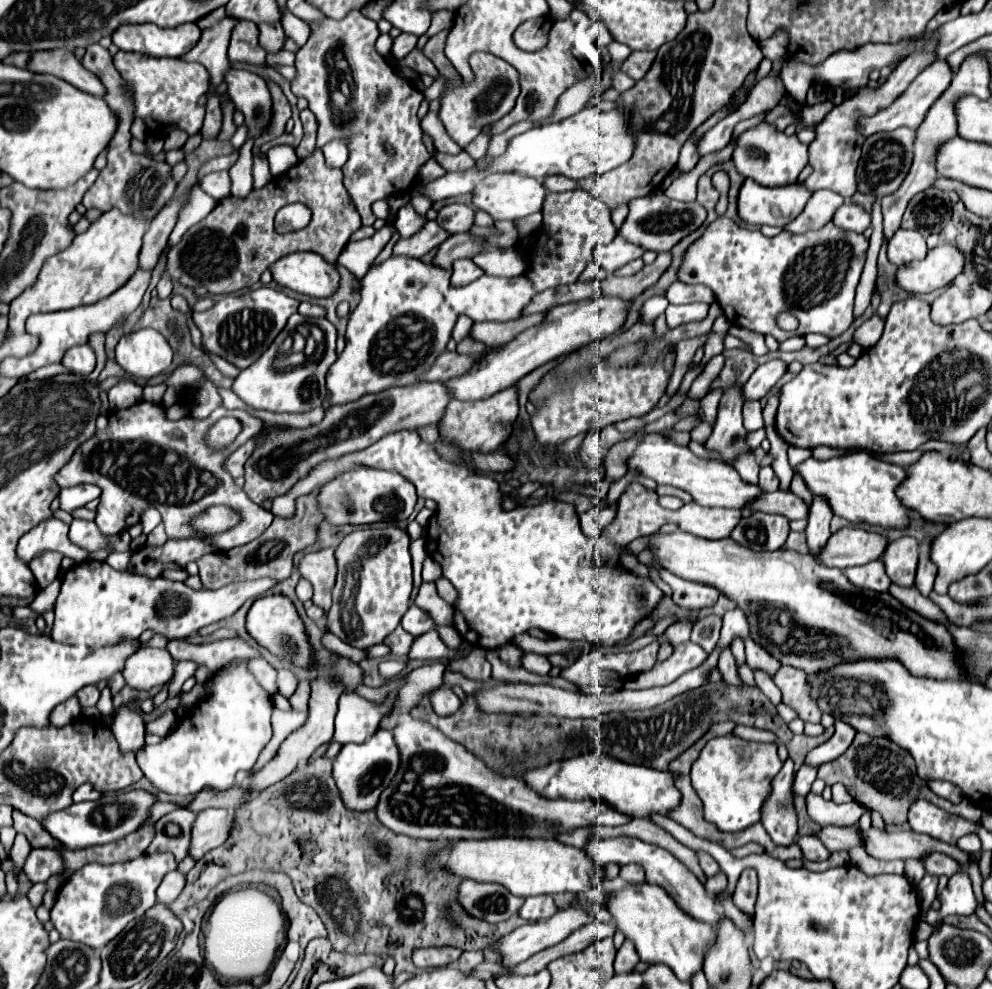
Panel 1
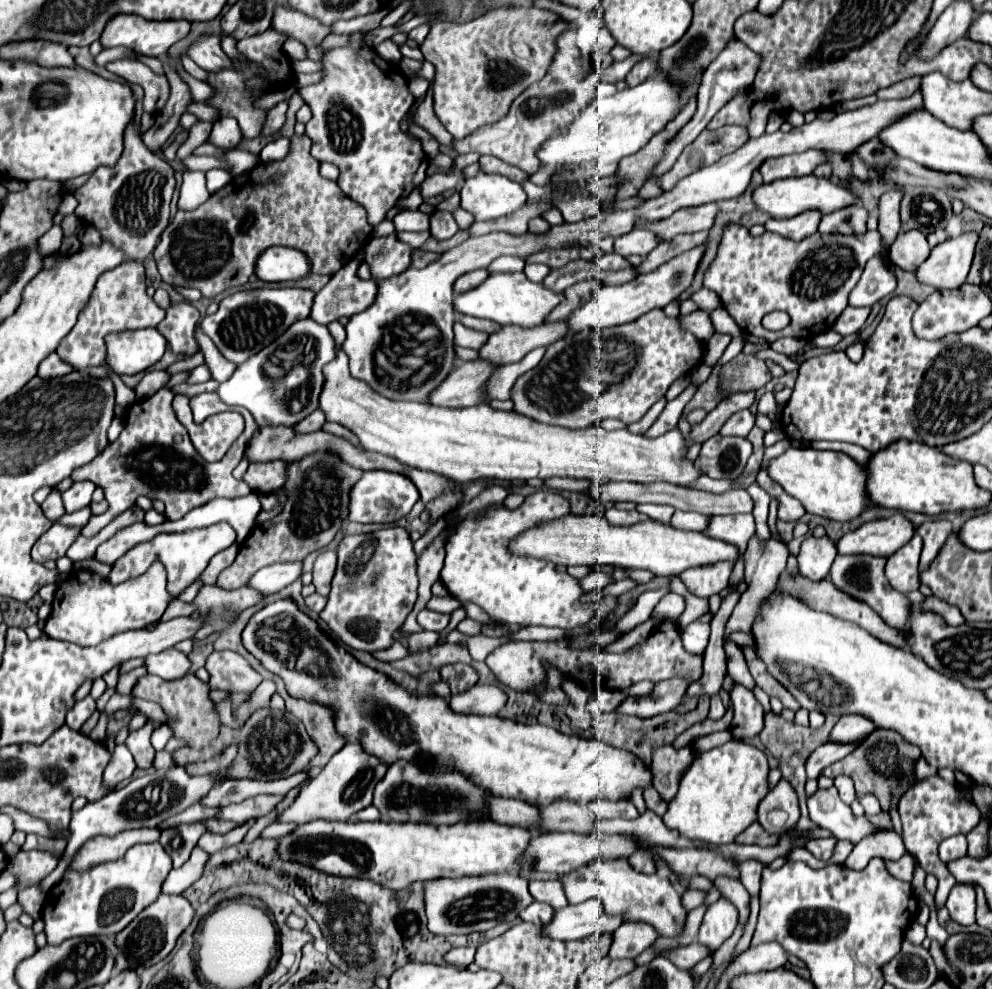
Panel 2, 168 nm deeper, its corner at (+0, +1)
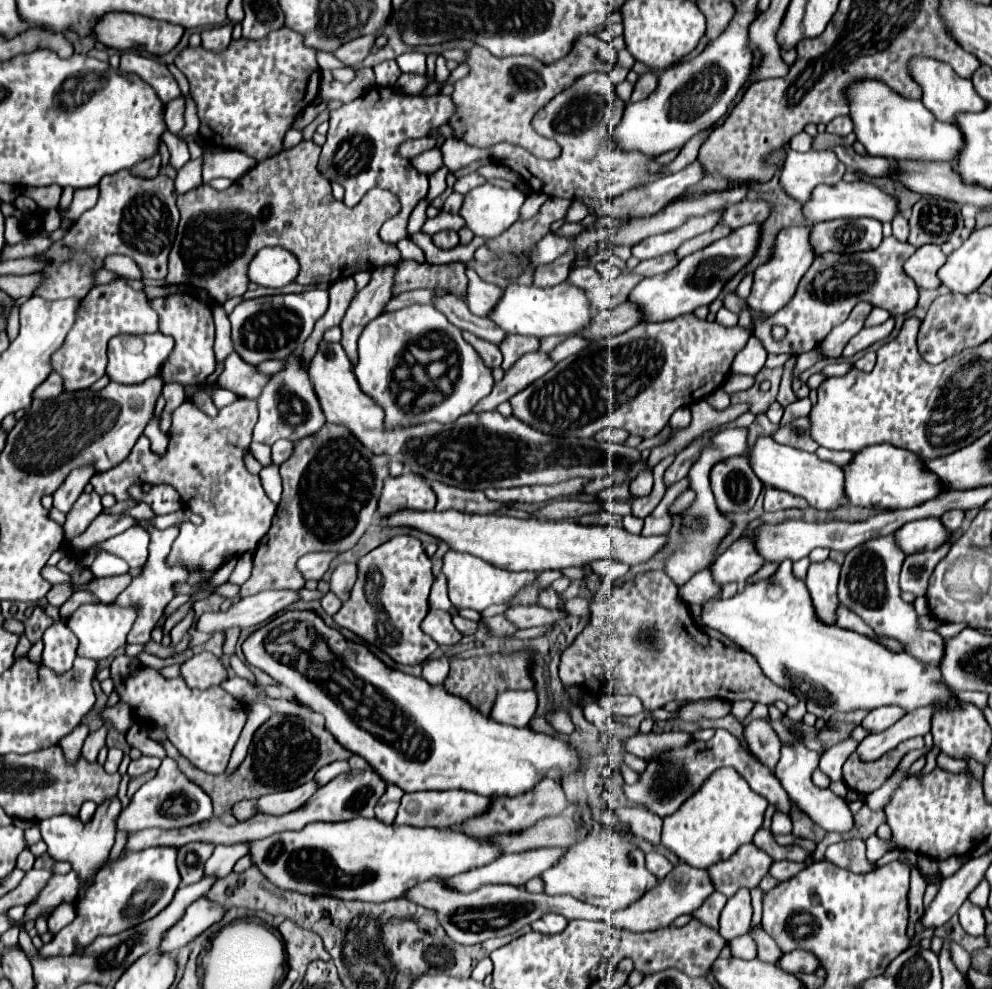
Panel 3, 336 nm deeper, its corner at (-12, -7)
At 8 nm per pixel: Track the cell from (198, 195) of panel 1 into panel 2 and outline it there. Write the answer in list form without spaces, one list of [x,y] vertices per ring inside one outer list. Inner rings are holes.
[[[184,172],[178,208],[194,210],[200,206],[200,202],[206,202],[208,194],[210,192],[206,190],[206,174],[204,172]]]

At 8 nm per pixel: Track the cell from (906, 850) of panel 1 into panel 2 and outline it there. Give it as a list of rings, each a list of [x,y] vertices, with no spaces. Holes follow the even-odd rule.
[[[834,786],[824,792],[818,790],[816,794],[808,796],[806,802],[808,802],[810,820],[820,828],[830,830],[838,840],[850,840],[858,844],[864,836],[876,830],[866,818],[856,818],[852,814],[850,806],[846,806],[840,800]]]

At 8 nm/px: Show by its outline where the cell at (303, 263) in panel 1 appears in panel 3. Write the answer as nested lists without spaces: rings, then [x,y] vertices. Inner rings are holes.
[[[262,248],[248,266],[250,282],[268,288],[282,288],[294,282],[298,272],[298,258],[282,248]]]

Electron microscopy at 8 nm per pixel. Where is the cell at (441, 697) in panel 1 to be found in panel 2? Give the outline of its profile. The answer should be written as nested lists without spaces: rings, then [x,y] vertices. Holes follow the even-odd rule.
[[[476,684],[474,688],[452,696],[450,708],[462,714],[498,714],[504,708],[508,696],[494,684]]]

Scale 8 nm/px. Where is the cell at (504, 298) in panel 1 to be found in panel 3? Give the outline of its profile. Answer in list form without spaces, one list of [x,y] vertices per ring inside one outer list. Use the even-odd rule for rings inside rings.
[[[512,282],[510,286],[504,288],[502,298],[492,308],[488,318],[508,334],[524,334],[524,336],[536,336],[536,338],[566,336],[566,334],[578,332],[580,328],[584,328],[584,324],[588,324],[588,320],[592,318],[592,308],[588,304],[586,294],[580,288],[570,286],[566,282],[550,288],[524,286],[524,284]]]

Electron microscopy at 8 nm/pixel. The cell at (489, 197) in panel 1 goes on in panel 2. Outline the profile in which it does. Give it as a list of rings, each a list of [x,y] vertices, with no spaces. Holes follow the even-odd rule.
[[[478,174],[466,178],[460,198],[460,208],[470,212],[474,222],[480,222],[516,212],[526,202],[526,192],[506,176]]]

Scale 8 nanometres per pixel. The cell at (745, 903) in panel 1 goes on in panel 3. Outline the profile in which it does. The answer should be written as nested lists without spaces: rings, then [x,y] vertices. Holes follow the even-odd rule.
[[[774,862],[770,866],[770,874],[782,882],[782,880],[788,880],[790,876],[796,876],[796,872],[800,872],[802,868],[806,868],[806,866],[798,864],[798,862]]]

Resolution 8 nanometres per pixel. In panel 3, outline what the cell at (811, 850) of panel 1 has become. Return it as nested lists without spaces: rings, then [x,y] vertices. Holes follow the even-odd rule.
[[[858,838],[844,840],[844,842],[828,846],[826,860],[840,866],[840,868],[856,872],[856,874],[858,872],[870,872],[874,868],[874,864],[866,860],[864,852],[866,852],[866,846],[862,840],[858,840]]]

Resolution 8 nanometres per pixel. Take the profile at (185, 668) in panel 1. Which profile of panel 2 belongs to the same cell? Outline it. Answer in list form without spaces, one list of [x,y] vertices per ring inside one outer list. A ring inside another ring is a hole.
[[[146,724],[142,730],[136,730],[126,738],[126,746],[132,752],[138,768],[150,768],[152,766],[156,752],[150,744],[150,734],[152,734],[152,726]]]

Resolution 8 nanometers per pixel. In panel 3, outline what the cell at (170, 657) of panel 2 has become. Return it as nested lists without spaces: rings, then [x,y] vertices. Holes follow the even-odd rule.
[[[200,652],[180,666],[180,678],[188,684],[188,688],[206,690],[210,686],[218,686],[222,680],[226,680],[226,676],[228,670],[210,652]]]

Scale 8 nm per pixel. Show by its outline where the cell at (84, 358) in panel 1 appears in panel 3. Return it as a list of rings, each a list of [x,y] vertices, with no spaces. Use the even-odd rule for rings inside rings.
[[[52,372],[44,384],[40,384],[40,388],[36,388],[34,392],[34,398],[52,398],[52,396],[58,396],[60,392],[64,390],[62,386],[62,376],[58,372]]]

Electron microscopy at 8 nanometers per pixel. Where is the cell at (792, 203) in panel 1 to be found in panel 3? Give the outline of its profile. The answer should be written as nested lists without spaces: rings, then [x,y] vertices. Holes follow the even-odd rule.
[[[866,180],[840,182],[834,186],[820,184],[818,188],[812,190],[810,200],[802,206],[802,214],[812,224],[828,222],[828,220],[836,220],[836,218],[862,218],[862,216],[868,216],[868,218],[874,218],[880,222],[892,222],[892,218],[896,214],[896,200]]]

